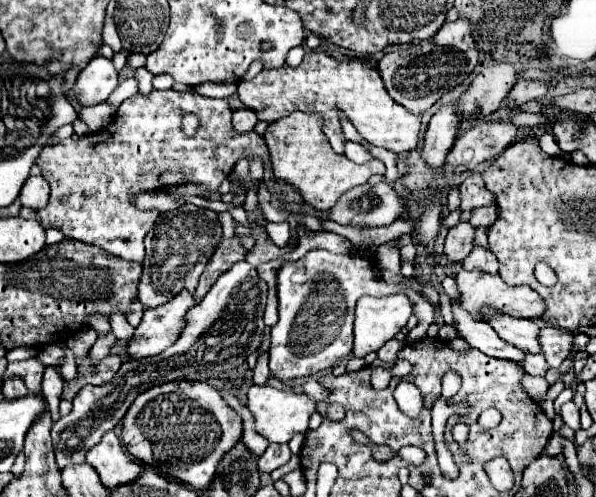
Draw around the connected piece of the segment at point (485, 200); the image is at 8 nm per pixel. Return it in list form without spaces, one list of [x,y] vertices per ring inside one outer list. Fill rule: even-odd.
[[[470,174],[462,184],[460,184],[460,194],[462,194],[462,210],[472,210],[478,206],[490,206],[496,202],[492,192],[484,188],[484,178],[480,174]]]

